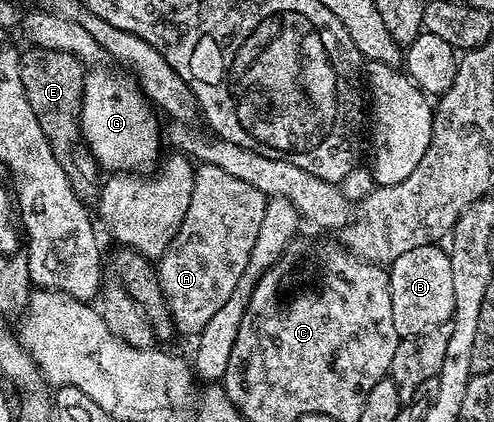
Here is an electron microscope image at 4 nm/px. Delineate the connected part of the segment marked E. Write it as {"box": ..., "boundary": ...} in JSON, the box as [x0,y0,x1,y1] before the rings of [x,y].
{"box":[18,47,104,203],"boundary":[[[30,47],[27,53],[25,50],[25,52],[21,54],[18,66],[20,67],[20,83],[24,87],[24,95],[28,99],[28,107],[32,107],[32,115],[36,115],[36,123],[40,123],[40,131],[44,131],[44,135],[52,147],[52,155],[56,155],[56,163],[60,163],[60,167],[64,167],[64,175],[68,175],[68,183],[72,183],[72,191],[76,191],[76,195],[81,201],[87,203],[97,202],[98,197],[102,193],[102,182],[104,177],[100,172],[98,160],[90,154],[90,149],[82,139],[82,123],[80,120],[82,115],[82,91],[84,89],[84,83],[86,82],[87,70],[83,68],[81,64],[76,63],[76,59],[71,53],[65,53],[59,49],[39,49],[37,47]]]}

